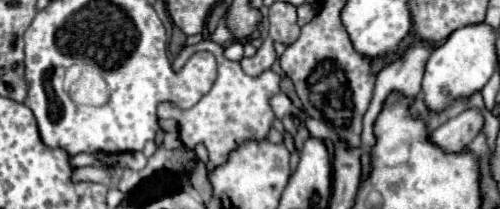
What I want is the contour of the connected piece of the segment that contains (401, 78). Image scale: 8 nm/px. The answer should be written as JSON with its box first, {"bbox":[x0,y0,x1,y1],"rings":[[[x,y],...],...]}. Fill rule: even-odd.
{"bbox":[362,42,430,148],"rings":[[[416,42],[414,46],[410,46],[406,50],[406,54],[402,58],[398,58],[396,62],[384,66],[384,70],[378,74],[376,78],[376,86],[374,86],[374,94],[372,94],[372,102],[364,114],[364,124],[362,124],[362,146],[364,148],[372,148],[376,144],[376,134],[374,134],[374,124],[376,124],[376,118],[380,116],[380,112],[384,110],[386,106],[386,98],[392,94],[392,92],[398,92],[402,98],[408,98],[410,102],[414,102],[420,94],[420,82],[422,82],[422,74],[424,74],[424,64],[426,64],[426,58],[430,56],[430,46],[422,44],[422,42]]]}

